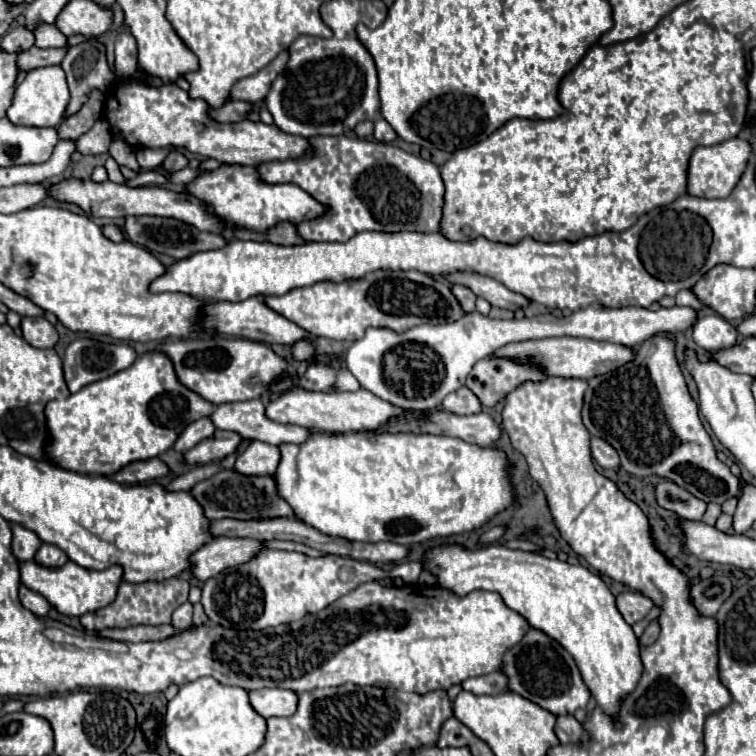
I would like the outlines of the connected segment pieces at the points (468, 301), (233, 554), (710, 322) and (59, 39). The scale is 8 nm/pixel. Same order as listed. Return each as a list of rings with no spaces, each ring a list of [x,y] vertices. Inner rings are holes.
[[[452,285],[452,293],[458,297],[460,305],[464,305],[464,311],[466,313],[472,313],[474,311],[474,303],[476,303],[476,295],[464,287],[464,285]]]
[[[214,537],[210,543],[202,545],[190,555],[190,573],[198,581],[206,581],[208,577],[214,577],[226,567],[248,561],[260,549],[262,549],[260,541],[254,539]]]
[[[720,315],[700,317],[692,329],[692,335],[696,345],[708,353],[730,349],[736,345],[738,339],[736,327]]]
[[[54,24],[38,25],[34,31],[36,47],[48,49],[48,47],[68,47],[68,39],[60,33]]]

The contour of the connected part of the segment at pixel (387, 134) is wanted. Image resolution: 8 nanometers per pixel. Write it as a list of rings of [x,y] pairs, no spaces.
[[[378,119],[376,121],[376,129],[374,129],[374,137],[378,139],[378,141],[382,141],[382,143],[392,143],[398,135],[396,135],[396,131],[390,127],[390,123],[386,121],[386,119]]]

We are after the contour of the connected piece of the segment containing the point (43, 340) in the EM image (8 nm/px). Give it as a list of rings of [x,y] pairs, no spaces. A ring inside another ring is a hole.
[[[24,317],[22,319],[22,333],[24,339],[38,349],[54,347],[58,341],[56,329],[44,317]]]

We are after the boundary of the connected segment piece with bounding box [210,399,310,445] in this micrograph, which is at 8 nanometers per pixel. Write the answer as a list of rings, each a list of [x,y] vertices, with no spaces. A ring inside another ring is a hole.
[[[260,399],[218,405],[210,419],[218,429],[236,431],[244,439],[258,439],[270,445],[304,443],[310,437],[310,429],[306,427],[270,421],[264,415],[264,405]]]

